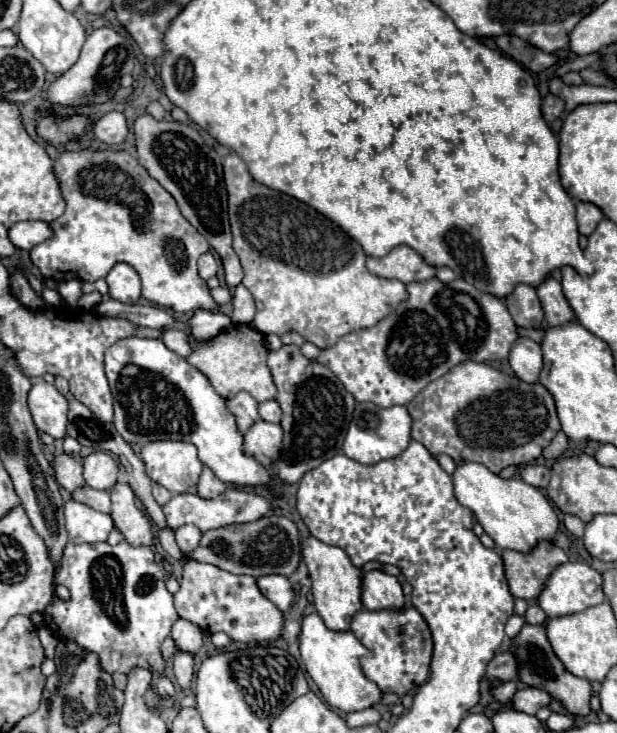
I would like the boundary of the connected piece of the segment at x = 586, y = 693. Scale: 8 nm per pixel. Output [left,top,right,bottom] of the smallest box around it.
[506,624,592,716]

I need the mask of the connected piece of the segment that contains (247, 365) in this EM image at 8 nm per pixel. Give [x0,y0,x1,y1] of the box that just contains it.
[184,324,276,402]

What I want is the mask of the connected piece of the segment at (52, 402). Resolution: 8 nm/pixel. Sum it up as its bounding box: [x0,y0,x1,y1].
[28,380,68,438]

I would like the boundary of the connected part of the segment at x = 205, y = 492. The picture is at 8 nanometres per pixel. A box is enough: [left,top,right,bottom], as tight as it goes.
[198,466,226,498]

